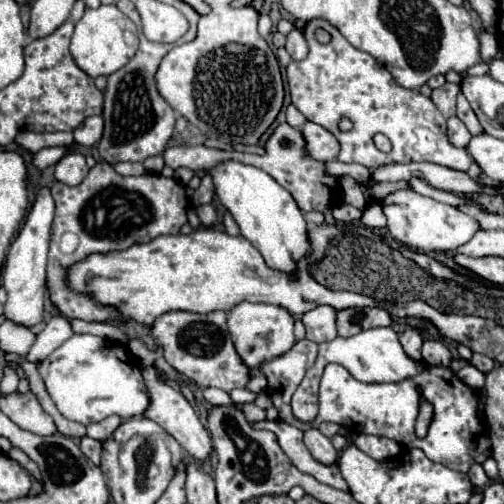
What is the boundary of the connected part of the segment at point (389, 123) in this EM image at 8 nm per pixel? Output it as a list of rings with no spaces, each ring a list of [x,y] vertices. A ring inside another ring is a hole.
[[[312,19],[306,23],[306,27],[302,29],[306,41],[308,41],[308,57],[304,61],[292,61],[286,69],[288,75],[288,85],[290,85],[290,95],[292,95],[292,105],[312,123],[316,125],[324,125],[324,129],[328,129],[338,141],[340,141],[340,153],[338,153],[338,161],[342,163],[360,163],[364,167],[378,169],[380,165],[388,165],[388,163],[412,163],[412,161],[430,161],[430,163],[438,163],[450,169],[458,169],[458,171],[468,171],[472,157],[468,155],[466,149],[456,149],[446,135],[446,119],[442,117],[442,113],[436,109],[436,105],[432,103],[430,97],[424,97],[420,91],[412,91],[412,89],[404,89],[402,85],[398,85],[394,81],[394,77],[384,69],[384,65],[380,65],[372,55],[352,47],[348,43],[348,39],[328,21],[324,19]],[[318,27],[324,27],[330,35],[332,41],[328,45],[320,45],[314,37],[314,31]],[[342,117],[348,117],[354,123],[354,129],[348,133],[342,133],[338,129],[338,121]],[[376,133],[384,133],[390,143],[392,143],[392,151],[390,153],[382,153],[376,149],[374,145],[374,135]]]

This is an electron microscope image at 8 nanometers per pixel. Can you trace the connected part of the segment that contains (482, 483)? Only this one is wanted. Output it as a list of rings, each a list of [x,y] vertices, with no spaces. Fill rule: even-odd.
[[[472,465],[472,469],[468,471],[468,477],[470,477],[472,485],[474,485],[474,487],[478,487],[478,489],[482,489],[482,487],[486,487],[486,485],[490,483],[490,479],[486,477],[486,473],[484,473],[482,465]]]

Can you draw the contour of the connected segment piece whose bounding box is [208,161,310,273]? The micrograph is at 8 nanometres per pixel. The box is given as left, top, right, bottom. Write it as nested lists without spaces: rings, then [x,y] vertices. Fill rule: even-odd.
[[[222,161],[208,173],[212,175],[218,201],[232,213],[234,221],[240,227],[240,233],[262,253],[266,265],[278,271],[292,273],[294,263],[310,253],[306,221],[294,197],[284,187],[280,187],[266,171],[246,163]]]

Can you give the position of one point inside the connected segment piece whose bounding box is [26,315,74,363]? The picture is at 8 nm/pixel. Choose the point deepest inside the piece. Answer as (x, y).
(58, 329)

